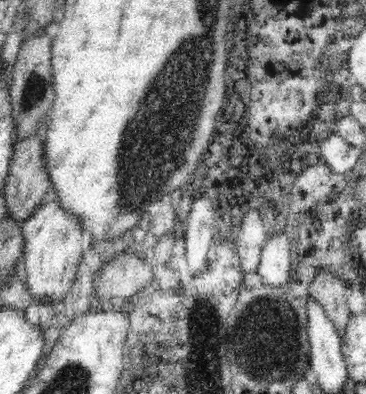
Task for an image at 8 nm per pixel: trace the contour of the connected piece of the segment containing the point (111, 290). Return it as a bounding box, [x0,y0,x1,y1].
[95,252,153,302]

